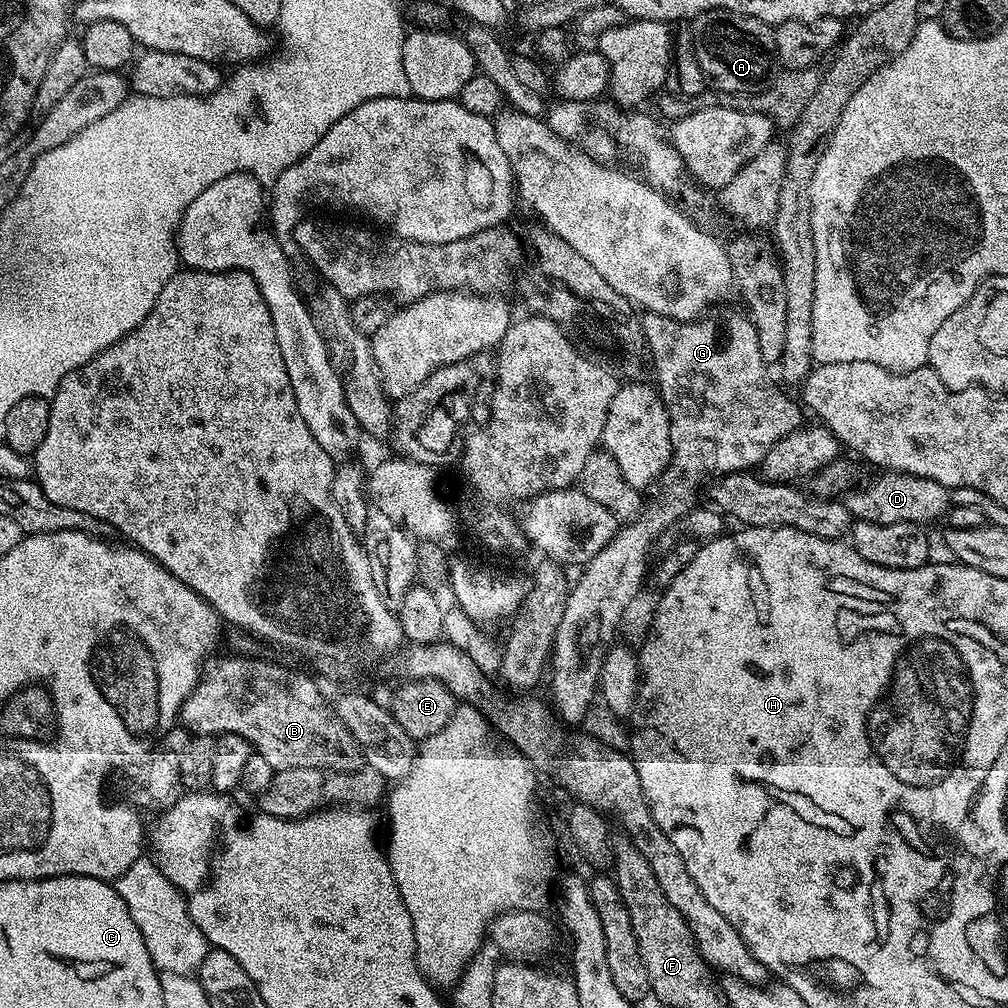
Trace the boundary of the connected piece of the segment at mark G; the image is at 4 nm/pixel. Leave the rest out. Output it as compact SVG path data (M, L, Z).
M644 312L640 320L640 330L647 351L648 348L652 351L652 364L656 367L654 384L668 411L672 461L656 479L650 492L652 497L647 497L646 506L641 508L634 520L617 527L614 538L610 538L610 542L583 565L581 572L584 573L568 589L566 610L562 610L562 622L558 622L558 630L552 643L550 671L546 676L548 692L552 695L551 707L555 715L568 726L580 726L592 699L597 699L605 651L612 642L610 640L624 616L624 611L635 602L644 580L646 584L652 539L659 532L666 531L671 524L678 523L695 506L696 491L700 487L704 488L713 478L728 473L755 469L775 443L802 424L801 405L797 401L796 405L786 393L779 392L776 389L777 381L768 377L770 368L764 363L762 350L758 350L758 334L747 319L736 320L733 324L724 324L720 328L712 314L705 314L695 320L678 321L669 316L660 316L657 312Z

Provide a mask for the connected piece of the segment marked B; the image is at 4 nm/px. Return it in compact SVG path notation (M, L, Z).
M227 654L221 660L213 659L200 673L200 679L196 682L196 688L192 691L192 695L186 698L186 702L180 708L178 717L179 723L187 728L189 733L199 734L201 736L217 737L226 734L238 734L242 738L246 738L246 742L250 742L253 746L255 755L266 758L266 762L270 762L270 766L276 772L282 770L290 770L291 768L323 768L329 772L356 772L362 764L362 749L356 740L350 734L350 730L346 730L346 726L336 717L335 711L324 701L324 696L320 693L320 688L307 676L304 672L295 672L292 668L283 668L280 664L271 664L265 658L253 658L251 656L242 656L239 654Z

